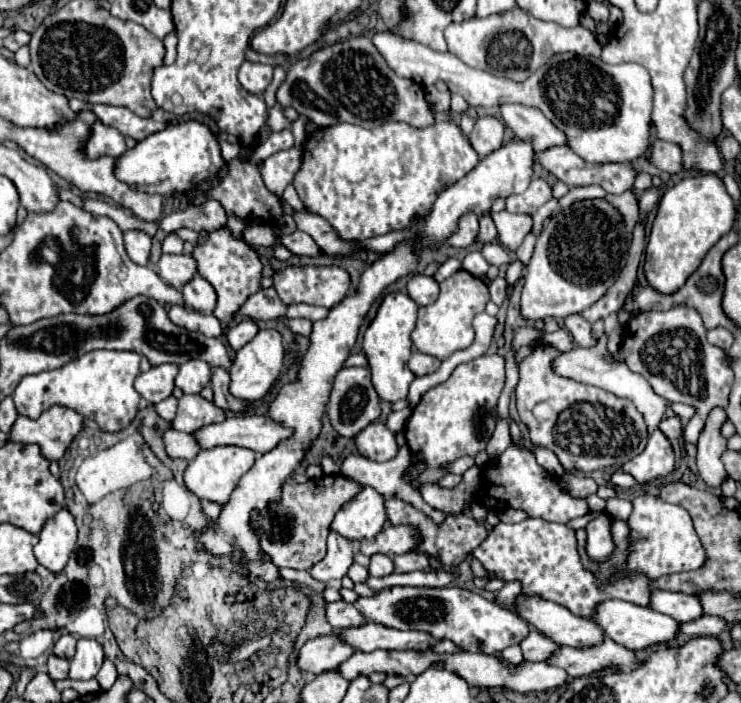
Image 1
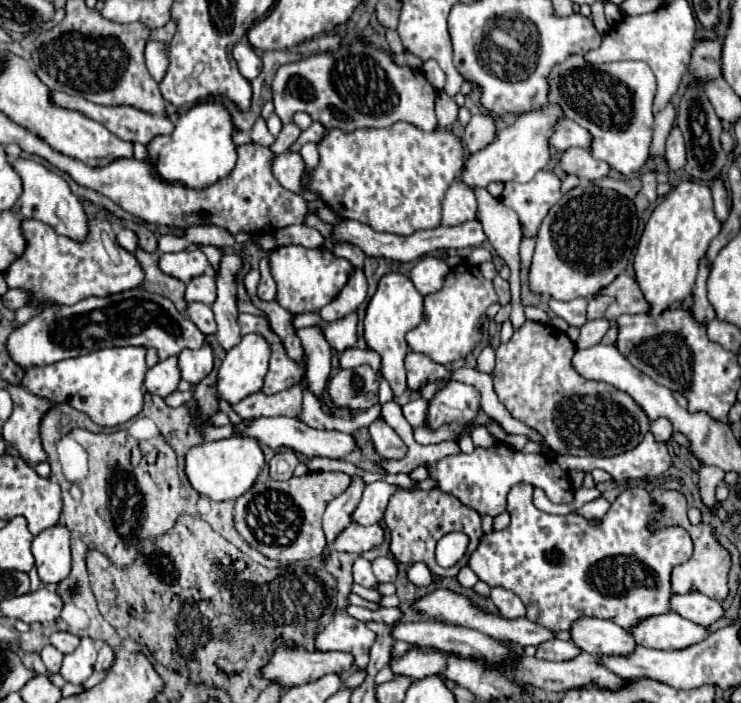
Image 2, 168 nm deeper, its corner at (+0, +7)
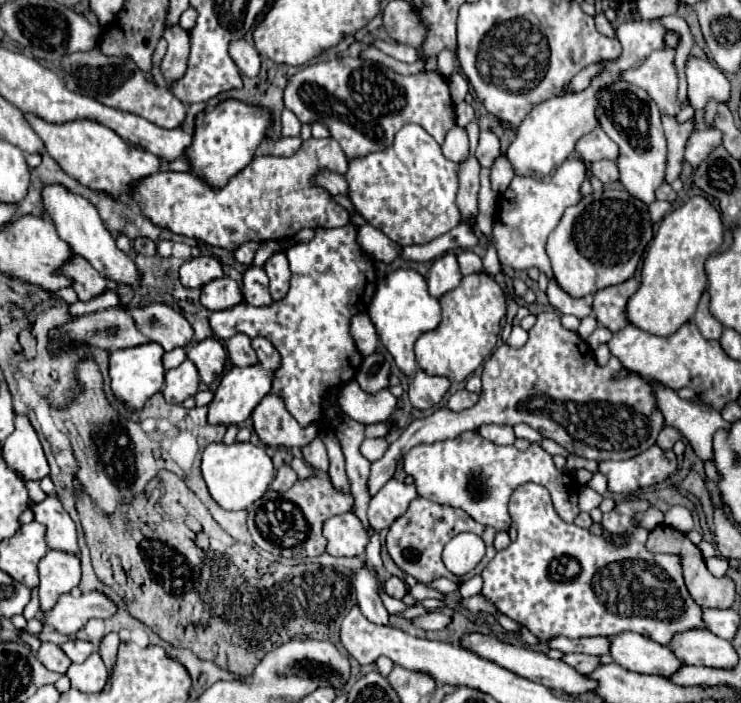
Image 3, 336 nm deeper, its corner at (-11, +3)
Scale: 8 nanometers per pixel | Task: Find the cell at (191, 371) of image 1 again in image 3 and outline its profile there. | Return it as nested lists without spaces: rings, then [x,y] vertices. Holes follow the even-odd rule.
[[[209,337],[199,343],[193,343],[187,349],[187,357],[195,363],[199,375],[201,375],[201,381],[209,385],[223,373],[225,361],[227,361],[227,351],[217,339]]]

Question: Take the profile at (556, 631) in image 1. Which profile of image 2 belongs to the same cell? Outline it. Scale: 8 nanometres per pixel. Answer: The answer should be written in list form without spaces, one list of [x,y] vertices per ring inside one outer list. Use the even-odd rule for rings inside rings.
[[[580,617],[570,627],[570,639],[582,651],[596,653],[632,653],[636,643],[632,635],[608,619]]]

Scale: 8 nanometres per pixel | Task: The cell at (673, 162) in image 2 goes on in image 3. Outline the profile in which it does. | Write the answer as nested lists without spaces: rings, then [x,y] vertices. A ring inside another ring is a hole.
[[[709,127],[709,129],[703,129],[703,131],[695,131],[689,137],[689,141],[687,141],[685,161],[691,163],[693,167],[697,167],[721,143],[723,143],[723,133],[717,127]]]

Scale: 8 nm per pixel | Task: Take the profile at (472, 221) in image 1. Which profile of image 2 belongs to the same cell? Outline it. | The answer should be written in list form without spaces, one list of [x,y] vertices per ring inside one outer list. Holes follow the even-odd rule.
[[[454,181],[450,189],[446,191],[444,203],[442,203],[442,223],[444,227],[462,225],[466,221],[472,221],[476,217],[476,197],[474,191],[466,185],[460,185],[460,181]]]

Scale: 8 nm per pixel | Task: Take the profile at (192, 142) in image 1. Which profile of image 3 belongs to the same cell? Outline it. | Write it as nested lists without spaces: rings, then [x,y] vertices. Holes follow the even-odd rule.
[[[227,99],[227,101],[219,103],[205,117],[205,123],[201,127],[197,127],[197,131],[193,135],[193,145],[187,151],[187,159],[193,163],[197,177],[205,179],[211,187],[223,187],[235,173],[239,173],[245,165],[251,163],[259,143],[267,137],[267,129],[271,127],[271,121],[273,121],[271,119],[271,111],[265,109],[265,107],[253,107],[253,105],[247,105],[247,103],[237,101],[237,99]]]

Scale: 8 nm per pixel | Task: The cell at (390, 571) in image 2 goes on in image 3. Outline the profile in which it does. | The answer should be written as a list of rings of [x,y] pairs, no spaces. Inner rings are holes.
[[[389,577],[389,579],[385,581],[385,593],[391,595],[391,597],[395,597],[395,599],[403,599],[405,593],[407,593],[407,587],[405,587],[405,583],[403,583],[401,579]]]

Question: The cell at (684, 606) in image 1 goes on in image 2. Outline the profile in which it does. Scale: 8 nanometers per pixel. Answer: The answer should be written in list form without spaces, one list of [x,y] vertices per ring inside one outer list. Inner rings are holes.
[[[702,593],[672,595],[670,609],[676,611],[678,615],[690,619],[692,623],[702,625],[702,627],[710,627],[712,623],[716,623],[724,615],[722,605],[718,601],[712,601],[710,597],[706,597]]]

